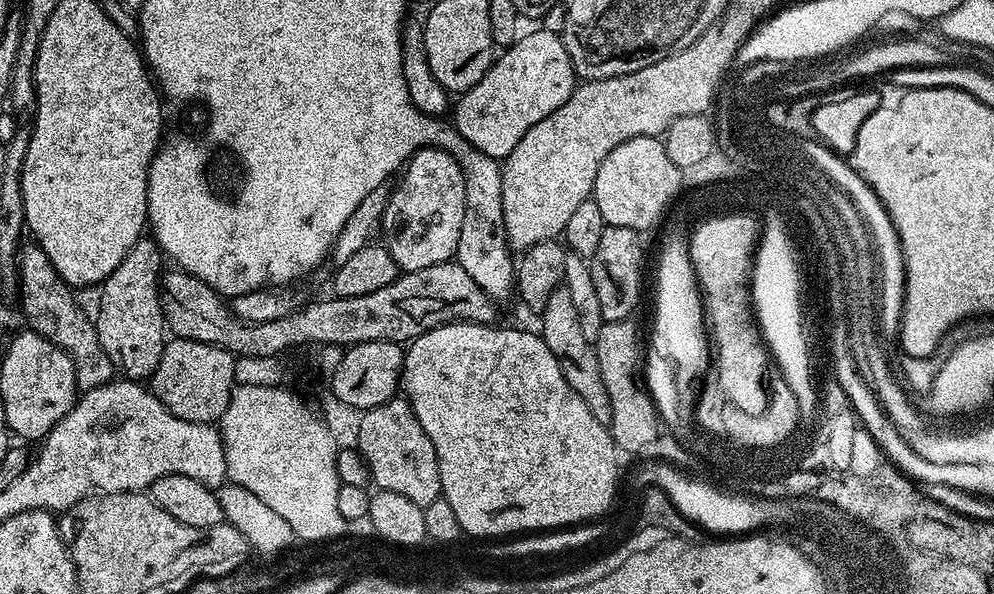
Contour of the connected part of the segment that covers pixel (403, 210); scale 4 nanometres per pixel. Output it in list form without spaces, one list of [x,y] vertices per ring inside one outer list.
[[[420,146],[407,160],[404,173],[403,168],[399,173],[400,181],[391,189],[382,221],[383,247],[388,249],[401,273],[423,270],[455,257],[466,203],[463,172],[450,154]]]

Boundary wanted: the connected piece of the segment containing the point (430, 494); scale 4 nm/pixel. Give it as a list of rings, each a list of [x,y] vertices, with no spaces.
[[[393,398],[374,406],[363,413],[360,425],[356,428],[355,447],[366,462],[371,483],[379,491],[402,494],[410,502],[425,506],[442,496],[438,454],[434,442],[426,438],[422,422],[408,405],[407,399]]]

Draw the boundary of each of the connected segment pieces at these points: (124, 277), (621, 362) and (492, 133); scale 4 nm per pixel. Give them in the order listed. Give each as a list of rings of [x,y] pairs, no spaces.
[[[145,234],[124,255],[124,261],[104,279],[99,289],[100,309],[94,312],[98,342],[102,342],[102,350],[106,350],[113,369],[129,380],[140,382],[151,377],[162,358],[166,321],[160,305],[160,263],[165,263],[165,260],[159,243]]]
[[[635,319],[609,320],[602,326],[602,330],[595,340],[596,357],[598,358],[598,370],[602,374],[603,382],[606,382],[606,394],[610,394],[610,414],[612,422],[610,431],[612,440],[621,453],[643,453],[662,433],[662,419],[652,400],[647,383],[642,379],[645,375],[645,361],[642,359],[640,350],[640,332],[636,329]]]
[[[543,30],[526,32],[493,59],[486,74],[473,88],[459,93],[457,100],[460,101],[457,104],[455,101],[450,116],[451,123],[466,142],[499,162],[518,146],[522,134],[526,134],[530,126],[554,114],[554,110],[570,98],[578,83],[563,35]]]

